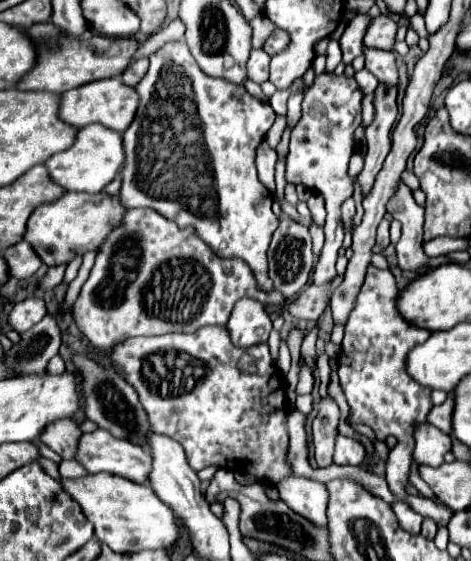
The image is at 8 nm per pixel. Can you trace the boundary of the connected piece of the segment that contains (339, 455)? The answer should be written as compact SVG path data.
M339 435L337 437L337 445L335 445L335 455L333 455L333 463L337 465L353 465L359 467L365 459L365 447L349 437Z

